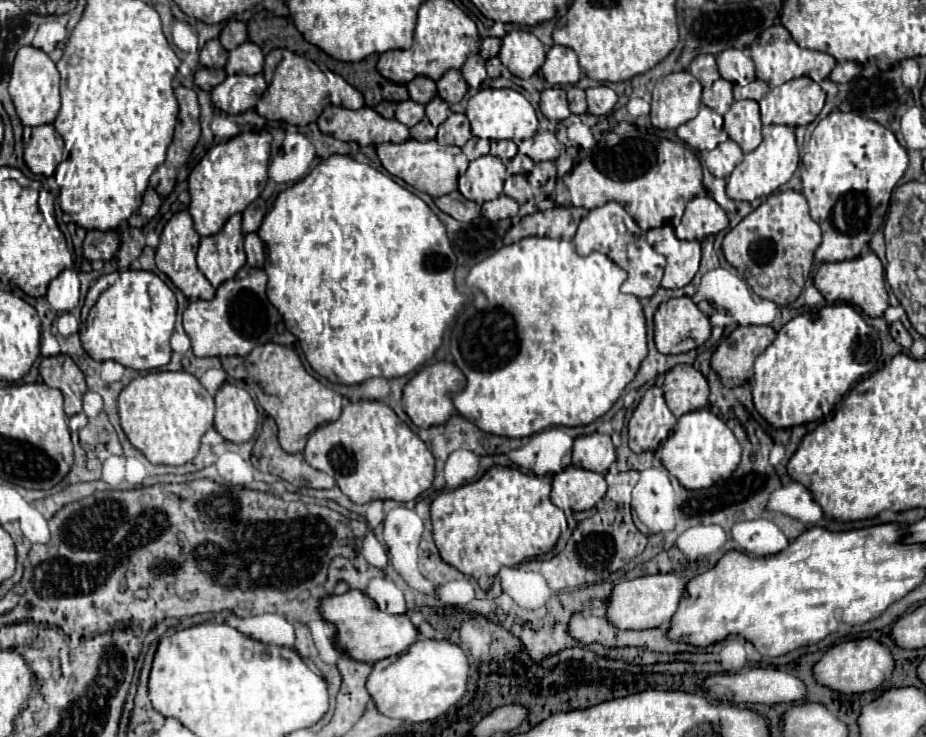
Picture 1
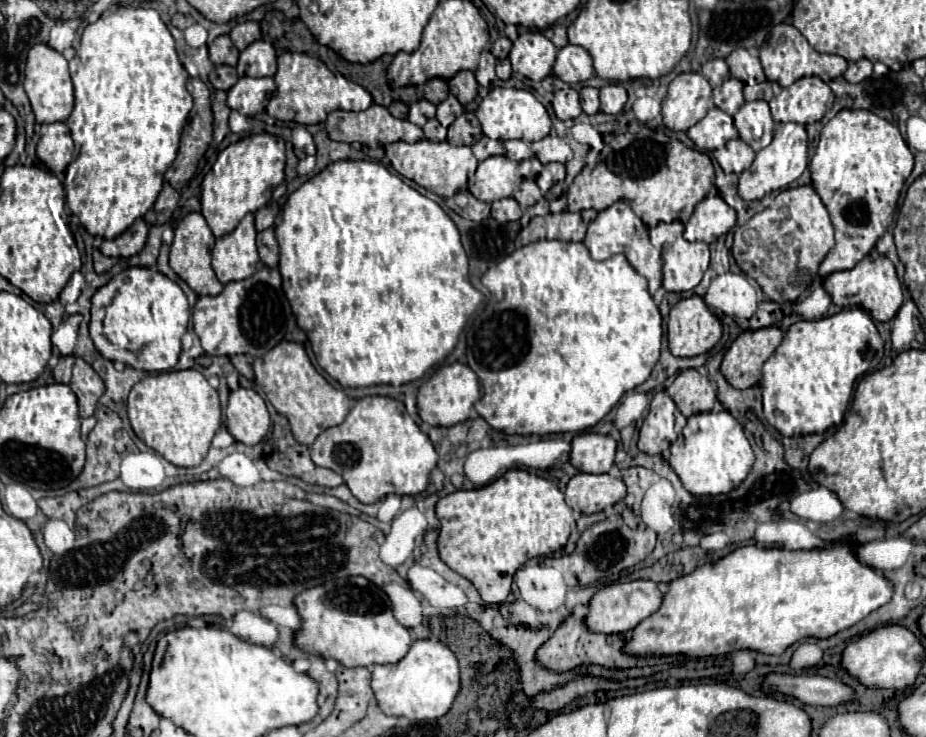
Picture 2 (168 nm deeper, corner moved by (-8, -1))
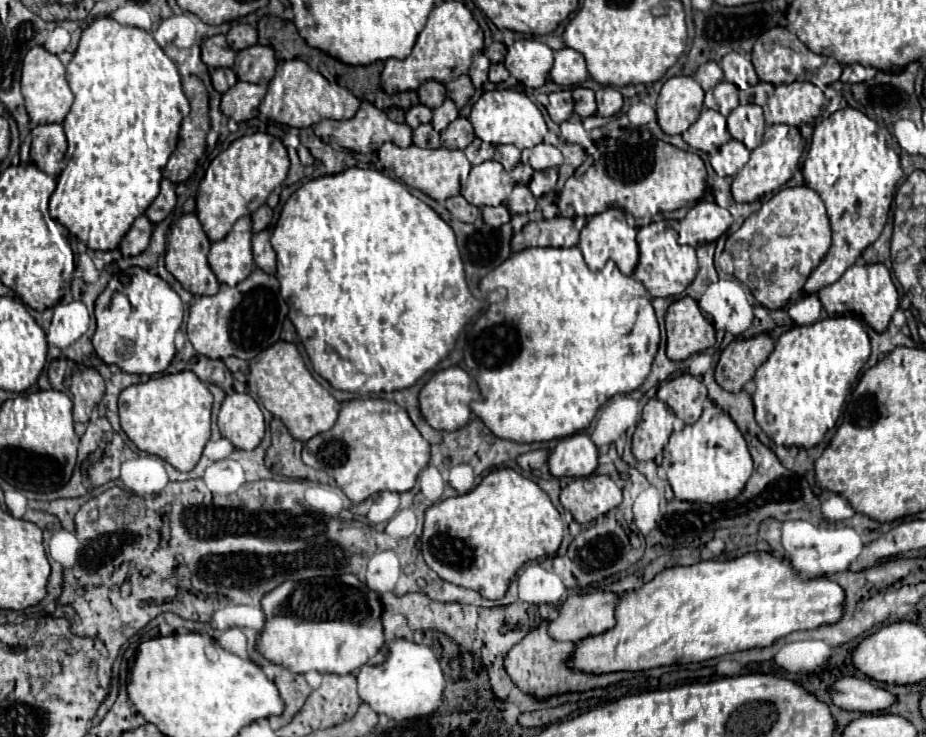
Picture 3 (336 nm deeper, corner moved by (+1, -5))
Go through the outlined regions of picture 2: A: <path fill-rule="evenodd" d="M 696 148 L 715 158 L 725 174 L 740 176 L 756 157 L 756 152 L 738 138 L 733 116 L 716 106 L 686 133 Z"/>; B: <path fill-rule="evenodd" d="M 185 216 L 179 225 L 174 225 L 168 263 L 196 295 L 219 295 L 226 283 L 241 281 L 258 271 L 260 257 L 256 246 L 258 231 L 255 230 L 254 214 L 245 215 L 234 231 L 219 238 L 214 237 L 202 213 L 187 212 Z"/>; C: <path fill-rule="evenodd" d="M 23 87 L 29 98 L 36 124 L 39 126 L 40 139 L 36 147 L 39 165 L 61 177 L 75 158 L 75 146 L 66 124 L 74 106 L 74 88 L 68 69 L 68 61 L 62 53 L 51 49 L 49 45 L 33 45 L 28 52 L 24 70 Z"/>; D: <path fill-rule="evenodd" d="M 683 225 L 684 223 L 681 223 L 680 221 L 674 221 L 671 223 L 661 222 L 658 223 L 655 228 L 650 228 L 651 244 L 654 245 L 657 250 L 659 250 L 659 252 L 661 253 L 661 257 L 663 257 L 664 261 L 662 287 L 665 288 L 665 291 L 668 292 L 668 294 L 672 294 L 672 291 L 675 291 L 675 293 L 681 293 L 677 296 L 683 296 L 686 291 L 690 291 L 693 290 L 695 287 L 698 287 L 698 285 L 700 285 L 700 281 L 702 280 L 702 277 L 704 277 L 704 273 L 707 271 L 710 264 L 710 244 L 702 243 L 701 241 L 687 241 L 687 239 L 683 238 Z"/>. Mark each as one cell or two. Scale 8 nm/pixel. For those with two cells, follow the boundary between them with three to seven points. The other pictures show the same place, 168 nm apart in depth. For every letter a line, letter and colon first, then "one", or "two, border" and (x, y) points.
A: two, border (737, 138), (732, 138), (709, 153)
B: two, border (216, 238), (211, 248), (211, 265), (214, 275), (224, 285)
C: two, border (65, 122), (58, 121), (38, 125)
D: one

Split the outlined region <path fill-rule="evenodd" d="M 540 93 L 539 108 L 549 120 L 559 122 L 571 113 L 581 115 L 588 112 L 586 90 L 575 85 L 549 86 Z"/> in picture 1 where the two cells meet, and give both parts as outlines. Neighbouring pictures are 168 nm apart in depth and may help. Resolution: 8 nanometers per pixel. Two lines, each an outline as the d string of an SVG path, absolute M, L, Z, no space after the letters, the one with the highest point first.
M575 85L565 86L569 111L572 114L581 115L588 112L588 105L586 99L586 90L577 88Z
M549 86L540 93L539 108L549 120L563 121L572 113L569 111L565 86Z

